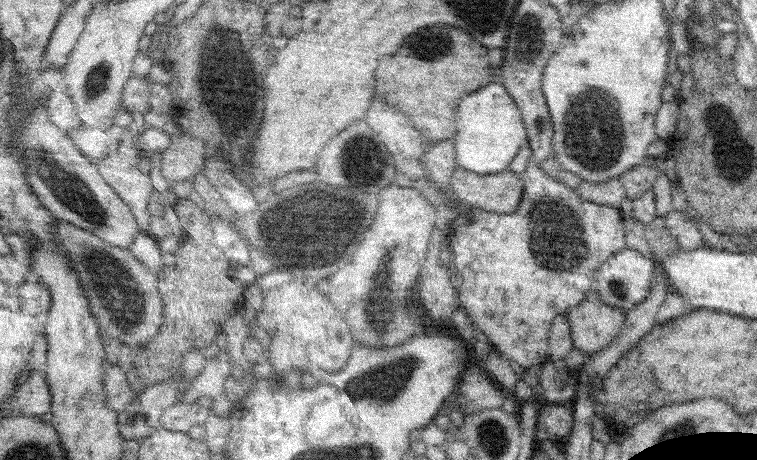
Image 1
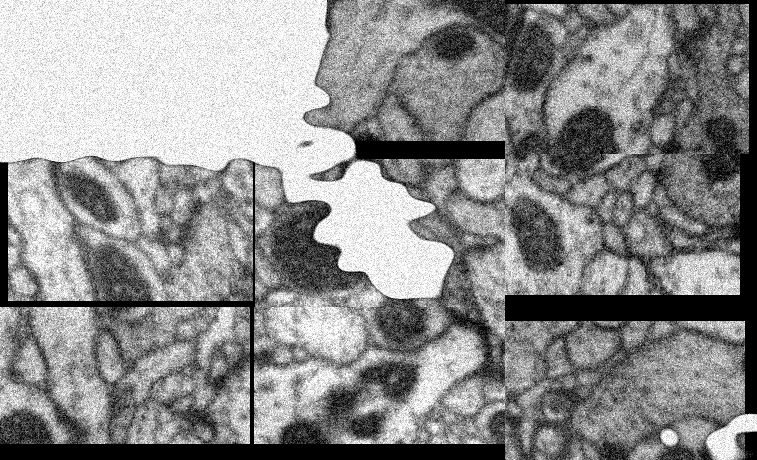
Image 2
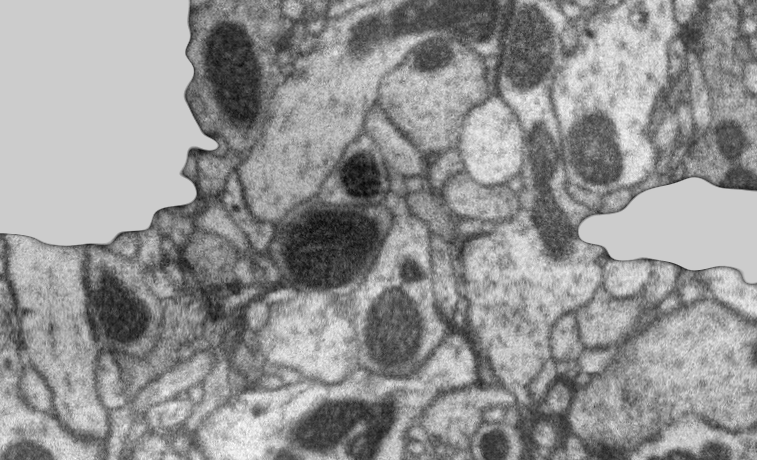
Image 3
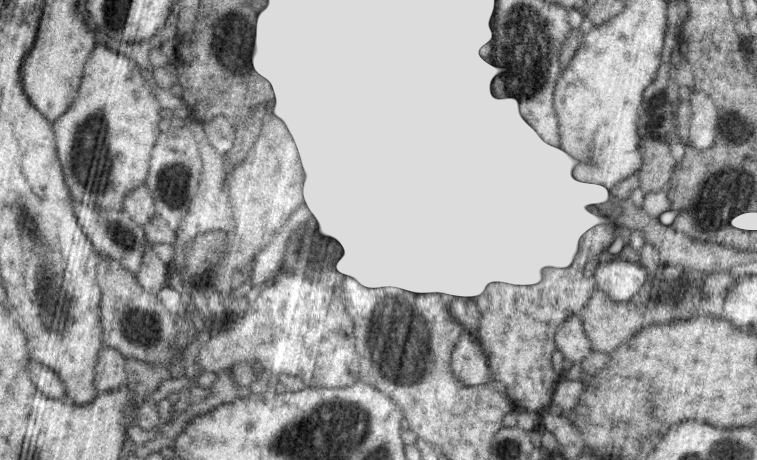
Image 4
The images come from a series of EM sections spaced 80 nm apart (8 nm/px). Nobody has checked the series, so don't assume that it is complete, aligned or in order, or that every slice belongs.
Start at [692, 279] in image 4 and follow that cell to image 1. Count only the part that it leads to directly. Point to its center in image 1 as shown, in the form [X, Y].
[594, 324]

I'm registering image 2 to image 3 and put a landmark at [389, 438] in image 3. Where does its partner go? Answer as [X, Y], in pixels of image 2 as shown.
[402, 420]

